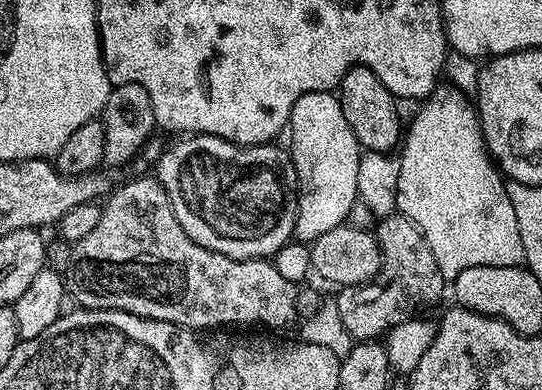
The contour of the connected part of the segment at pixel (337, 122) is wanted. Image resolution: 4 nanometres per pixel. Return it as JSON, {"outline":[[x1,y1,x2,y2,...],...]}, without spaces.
{"outline":[[307,92,292,105,287,133,289,135,289,154,296,169,297,179,297,215,294,236,298,242,312,243,319,235,344,224,352,214,358,200,357,173,362,148,355,133,344,118,342,105,332,92]]}

